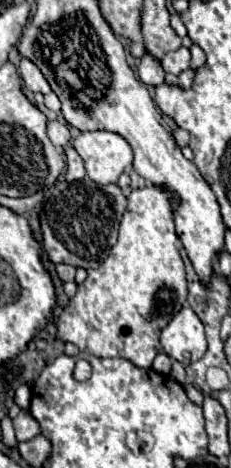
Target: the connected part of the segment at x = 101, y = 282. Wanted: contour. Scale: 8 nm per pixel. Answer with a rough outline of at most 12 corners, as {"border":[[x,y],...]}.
{"border":[[128,195],[58,337],[150,369],[188,295],[176,197]]}

